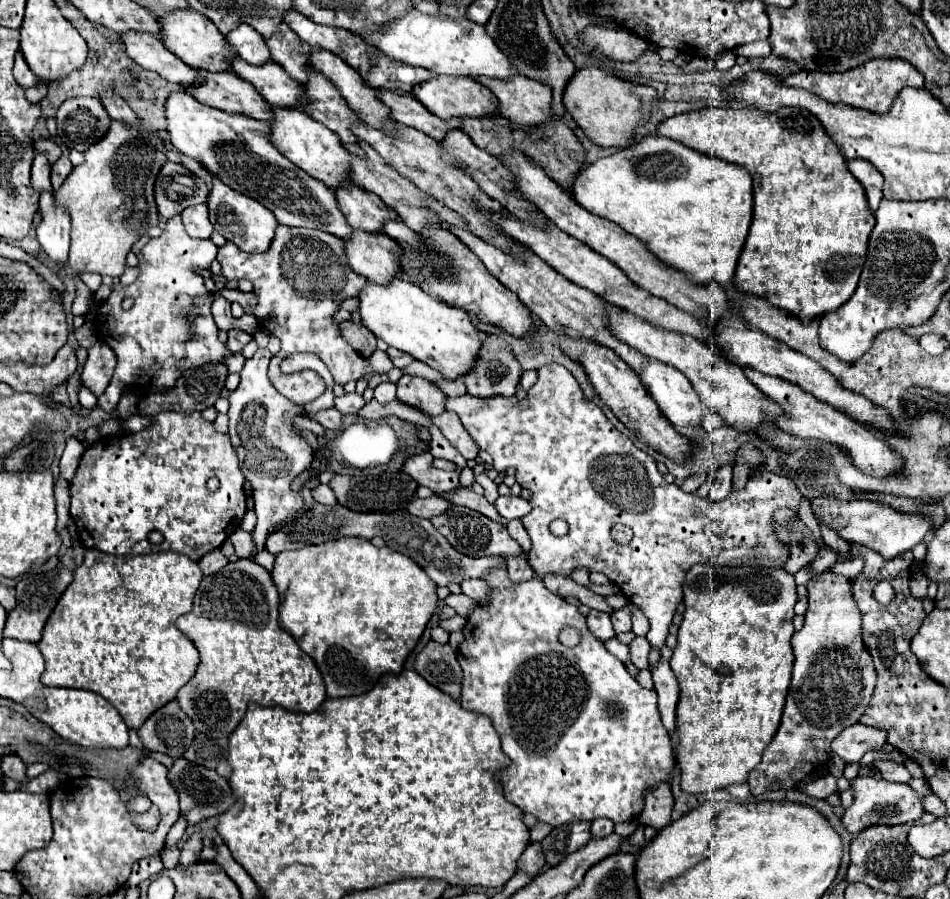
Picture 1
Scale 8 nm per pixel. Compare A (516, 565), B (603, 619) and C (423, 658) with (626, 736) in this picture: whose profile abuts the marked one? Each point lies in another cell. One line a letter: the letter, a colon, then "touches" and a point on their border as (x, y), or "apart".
A: touches (516, 582)
B: touches (591, 631)
C: touches (461, 673)

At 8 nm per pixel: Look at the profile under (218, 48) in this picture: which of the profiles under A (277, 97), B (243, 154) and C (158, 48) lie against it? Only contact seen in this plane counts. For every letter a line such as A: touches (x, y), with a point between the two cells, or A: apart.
A: touches (230, 62)
B: apart
C: touches (177, 56)

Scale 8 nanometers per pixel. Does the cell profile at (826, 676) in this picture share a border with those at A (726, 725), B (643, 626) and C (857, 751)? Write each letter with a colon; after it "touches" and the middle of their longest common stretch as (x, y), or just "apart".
A: touches (782, 709)
B: apart
C: touches (839, 733)

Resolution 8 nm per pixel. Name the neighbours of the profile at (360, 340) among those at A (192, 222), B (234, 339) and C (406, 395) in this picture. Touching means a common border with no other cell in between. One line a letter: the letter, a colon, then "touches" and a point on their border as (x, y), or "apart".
A: apart
B: apart
C: apart

